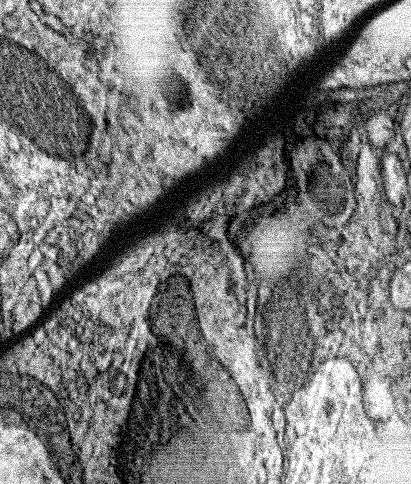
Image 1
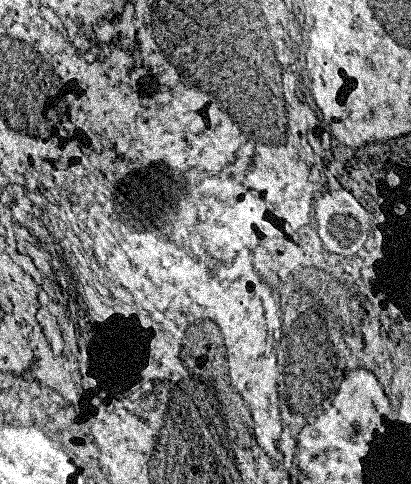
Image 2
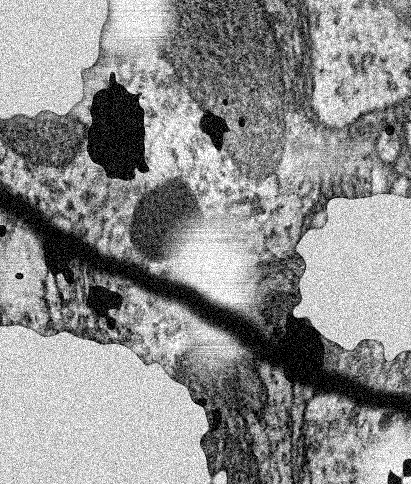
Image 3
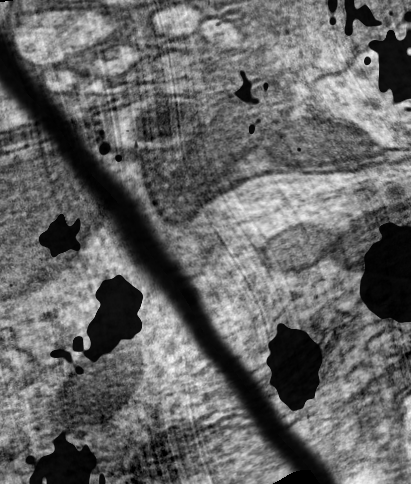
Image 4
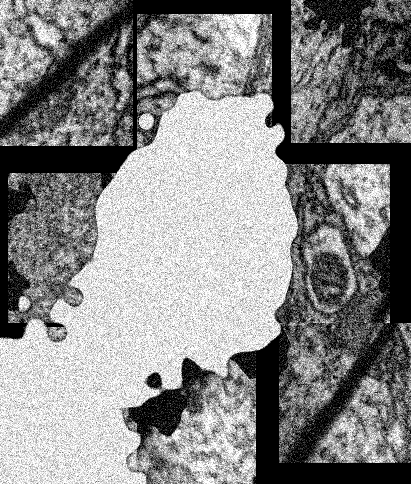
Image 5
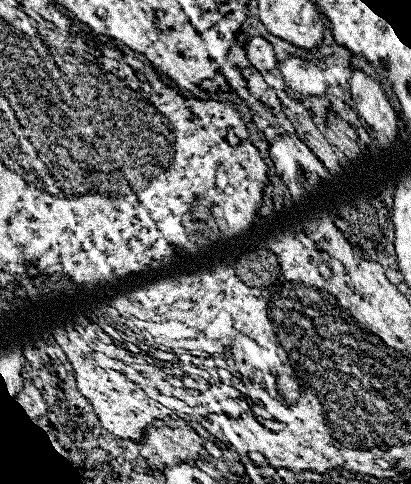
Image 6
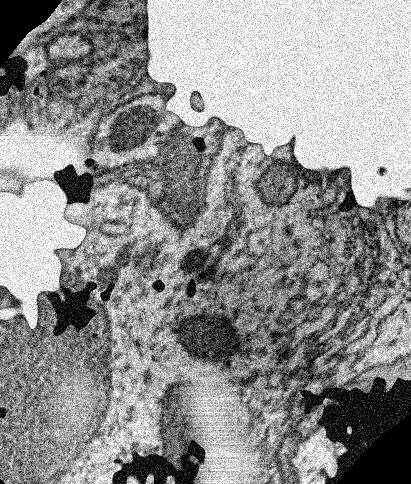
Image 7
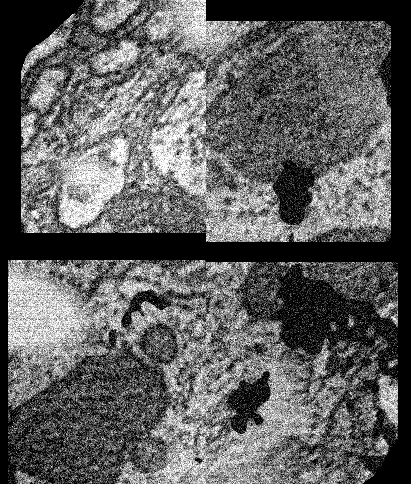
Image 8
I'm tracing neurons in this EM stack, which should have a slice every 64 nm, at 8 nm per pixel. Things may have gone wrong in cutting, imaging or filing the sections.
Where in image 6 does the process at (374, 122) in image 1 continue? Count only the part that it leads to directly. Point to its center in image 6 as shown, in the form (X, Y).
(261, 53)

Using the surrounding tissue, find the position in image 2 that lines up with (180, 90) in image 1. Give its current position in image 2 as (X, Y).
(153, 83)

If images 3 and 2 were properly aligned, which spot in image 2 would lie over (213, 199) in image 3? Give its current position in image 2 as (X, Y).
(211, 165)

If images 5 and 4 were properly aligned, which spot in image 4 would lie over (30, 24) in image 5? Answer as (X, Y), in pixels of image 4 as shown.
(5, 348)

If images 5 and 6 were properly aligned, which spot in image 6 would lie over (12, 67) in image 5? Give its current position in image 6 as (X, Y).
(16, 230)

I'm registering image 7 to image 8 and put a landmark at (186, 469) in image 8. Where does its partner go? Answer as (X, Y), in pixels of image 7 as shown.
(388, 204)

